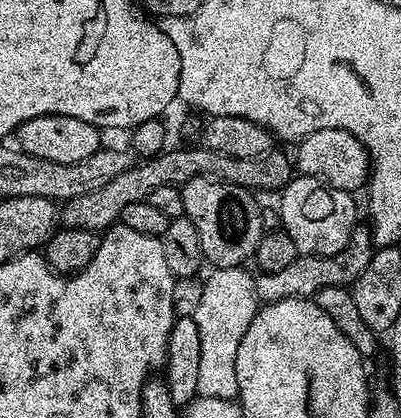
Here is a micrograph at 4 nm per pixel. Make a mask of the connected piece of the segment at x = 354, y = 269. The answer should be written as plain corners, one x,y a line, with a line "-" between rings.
358,226
350,234
350,242
338,254
333,256
302,256
297,255
290,266
273,272
260,272
256,276
256,299
264,304
273,304
286,298
312,298
318,290
326,286
343,288
350,286
370,266
370,258
374,251
372,229
368,226

